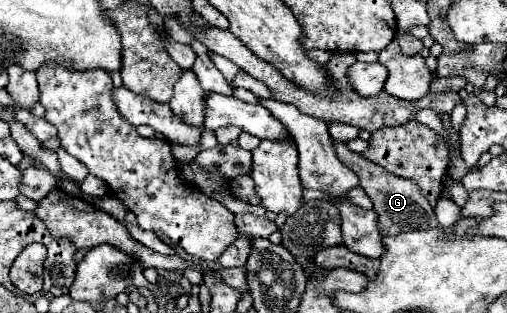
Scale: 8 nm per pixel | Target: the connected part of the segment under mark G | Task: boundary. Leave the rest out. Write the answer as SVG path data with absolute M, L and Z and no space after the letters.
M335 141L335 149L339 159L357 173L361 187L365 189L365 193L369 195L369 199L373 201L373 209L377 213L377 227L381 231L381 235L399 235L405 231L411 231L415 227L427 227L427 229L439 229L439 221L431 209L431 205L427 203L427 199L423 197L423 193L419 193L419 187L413 181L395 177L391 173L387 173L385 169L379 169L379 165L371 165L363 155L349 151L343 143Z

